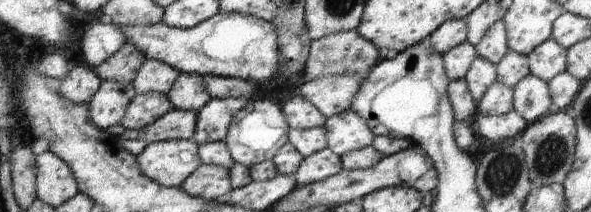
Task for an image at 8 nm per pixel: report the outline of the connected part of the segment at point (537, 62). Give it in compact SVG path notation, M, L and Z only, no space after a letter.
M549 38L527 56L530 74L543 81L551 81L566 71L566 55L567 50Z

